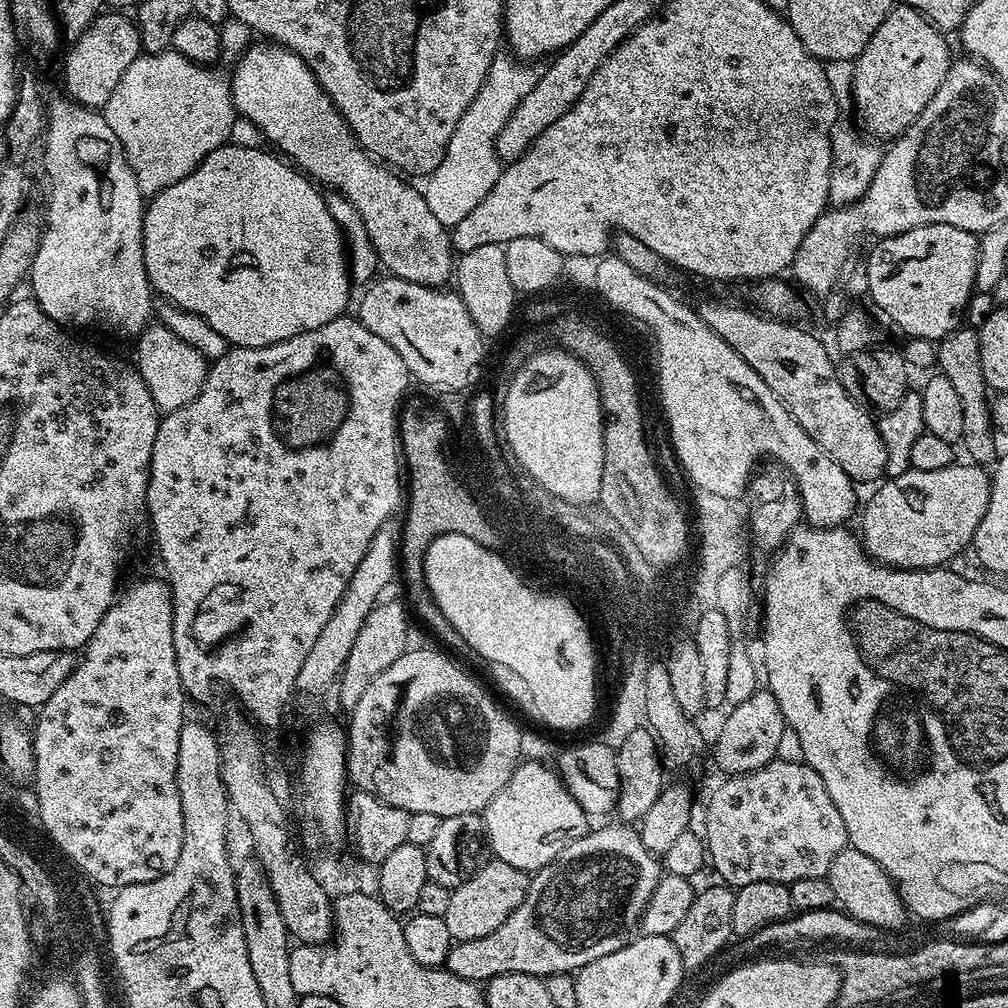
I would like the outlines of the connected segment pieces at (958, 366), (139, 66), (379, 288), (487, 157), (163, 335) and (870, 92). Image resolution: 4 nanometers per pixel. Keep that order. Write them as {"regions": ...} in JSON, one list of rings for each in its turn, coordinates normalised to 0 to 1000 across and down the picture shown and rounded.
{"regions":[[[[953,323],[932,338],[929,346],[929,361],[932,372],[942,375],[950,395],[954,395],[954,431],[952,437],[960,447],[963,459],[980,462],[989,455],[990,430],[984,423],[984,402],[982,386],[974,371],[974,351],[972,350],[972,330],[967,324]]],[[[174,50],[143,52],[125,65],[125,73],[117,77],[113,93],[109,93],[103,102],[101,110],[105,121],[109,121],[109,129],[117,133],[117,141],[121,141],[121,149],[133,169],[133,177],[137,177],[139,191],[143,195],[150,196],[165,188],[165,185],[173,185],[173,181],[191,171],[204,153],[227,142],[229,135],[226,134],[236,120],[230,100],[230,80],[225,74],[217,75],[212,68],[195,63]]],[[[388,272],[368,279],[360,287],[361,295],[357,298],[355,316],[361,320],[367,331],[375,331],[379,339],[387,339],[391,347],[395,347],[395,355],[403,359],[406,374],[410,378],[418,377],[425,385],[438,385],[440,389],[456,389],[468,381],[476,360],[480,357],[481,334],[477,333],[474,323],[470,323],[470,315],[466,315],[466,308],[462,308],[462,300],[458,300],[455,290],[424,286],[415,280],[403,280]]],[[[493,54],[489,60],[479,85],[474,89],[470,101],[462,105],[462,113],[454,117],[454,125],[450,125],[450,133],[446,133],[446,145],[442,145],[442,153],[438,161],[420,180],[419,189],[423,196],[423,204],[431,211],[431,216],[441,224],[458,220],[482,192],[494,181],[498,170],[496,154],[492,152],[492,138],[502,125],[502,117],[510,113],[514,101],[530,89],[536,71],[528,68],[527,63],[513,58],[511,55]]],[[[162,319],[148,320],[138,330],[135,341],[133,360],[139,366],[145,383],[149,383],[149,391],[153,391],[153,399],[160,410],[166,411],[185,403],[202,386],[206,374],[207,358],[188,339],[181,339],[173,327],[169,327]]],[[[899,2],[890,3],[875,18],[875,26],[867,30],[859,50],[847,61],[844,98],[857,118],[855,127],[862,136],[884,141],[919,109],[923,97],[931,93],[931,85],[938,81],[940,66],[946,63],[946,55],[937,40],[938,33]]]]}

